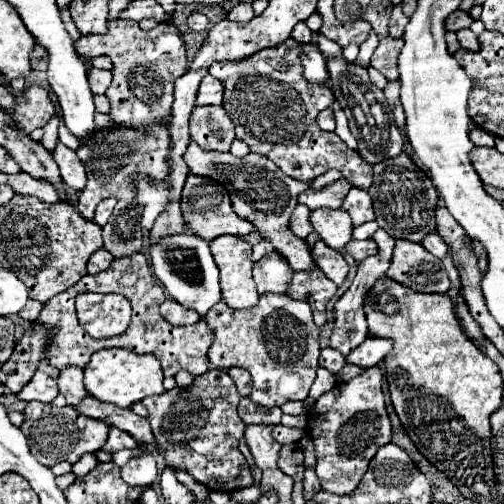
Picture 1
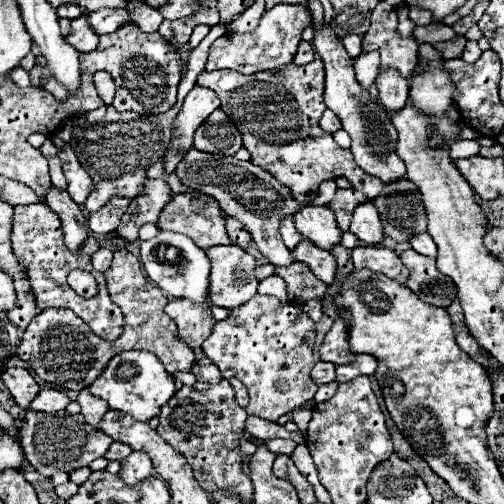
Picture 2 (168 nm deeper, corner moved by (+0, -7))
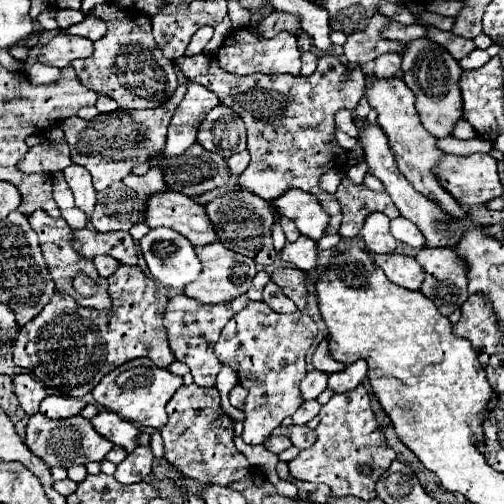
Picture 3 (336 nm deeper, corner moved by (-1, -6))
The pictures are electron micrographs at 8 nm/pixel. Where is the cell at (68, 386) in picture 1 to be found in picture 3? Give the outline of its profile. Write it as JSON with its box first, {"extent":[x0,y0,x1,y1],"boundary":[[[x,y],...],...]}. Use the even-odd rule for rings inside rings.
{"extent":[91,409,139,453],"boundary":[[[99,409],[99,413],[91,419],[91,425],[97,429],[97,433],[111,439],[111,443],[125,447],[125,451],[129,451],[129,453],[137,447],[137,443],[133,443],[133,439],[137,439],[139,429],[133,423],[121,419],[113,411]]]}

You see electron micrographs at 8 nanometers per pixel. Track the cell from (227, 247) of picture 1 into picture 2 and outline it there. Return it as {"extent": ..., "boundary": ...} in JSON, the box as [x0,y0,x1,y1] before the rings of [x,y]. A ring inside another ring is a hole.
{"extent":[206,244,258,310],"boundary":[[[236,244],[212,246],[206,250],[206,254],[212,264],[208,286],[212,304],[232,310],[256,294],[258,280],[254,276],[254,256]]]}

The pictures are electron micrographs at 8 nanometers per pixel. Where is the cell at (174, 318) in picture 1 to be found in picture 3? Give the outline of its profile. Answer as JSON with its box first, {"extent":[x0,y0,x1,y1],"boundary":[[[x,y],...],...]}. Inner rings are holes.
{"extent":[165,295,233,387],"boundary":[[[175,295],[167,307],[165,307],[165,329],[169,335],[169,347],[175,353],[177,361],[189,365],[193,381],[201,387],[213,387],[215,385],[215,377],[221,371],[221,361],[215,357],[213,347],[219,339],[221,329],[229,323],[229,319],[233,317],[231,305],[229,303],[219,303],[219,305],[205,305],[199,303],[197,299],[191,299],[187,295]]]}

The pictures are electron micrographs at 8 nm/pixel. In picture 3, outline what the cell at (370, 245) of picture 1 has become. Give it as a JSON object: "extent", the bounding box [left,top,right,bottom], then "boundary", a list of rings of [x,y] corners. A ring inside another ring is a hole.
{"extent":[369,253,425,289],"boundary":[[[369,253],[373,257],[373,263],[381,267],[395,285],[405,287],[405,289],[419,289],[425,271],[421,265],[415,261],[415,257],[409,255],[399,255],[399,253],[387,253],[387,255],[377,255]]]}

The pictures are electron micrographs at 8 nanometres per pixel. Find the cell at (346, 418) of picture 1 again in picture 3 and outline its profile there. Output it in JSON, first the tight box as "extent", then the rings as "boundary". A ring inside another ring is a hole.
{"extent":[289,383,395,499],"boundary":[[[359,383],[353,391],[347,391],[347,393],[339,393],[339,395],[333,395],[329,399],[329,403],[325,403],[319,411],[319,427],[315,429],[317,431],[317,441],[309,447],[309,449],[303,449],[291,463],[289,463],[289,471],[293,473],[293,477],[301,479],[301,481],[311,481],[311,483],[325,483],[329,485],[331,489],[331,495],[333,497],[359,497],[359,499],[373,499],[375,497],[375,483],[377,479],[383,475],[383,471],[389,467],[389,463],[395,459],[395,451],[389,449],[389,445],[385,443],[385,437],[375,421],[375,413],[371,409],[371,399],[369,399],[369,393],[365,389],[363,383]],[[359,465],[365,465],[371,469],[369,475],[365,475],[363,471],[359,471]]]}

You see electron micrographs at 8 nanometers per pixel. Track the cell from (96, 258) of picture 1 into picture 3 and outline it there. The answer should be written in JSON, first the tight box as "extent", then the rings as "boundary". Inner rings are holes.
{"extent":[93,255,119,277],"boundary":[[[99,255],[99,257],[93,259],[93,263],[95,263],[95,267],[97,267],[97,271],[99,271],[101,277],[109,277],[117,269],[119,261],[113,259],[113,257],[109,257],[109,255]]]}

